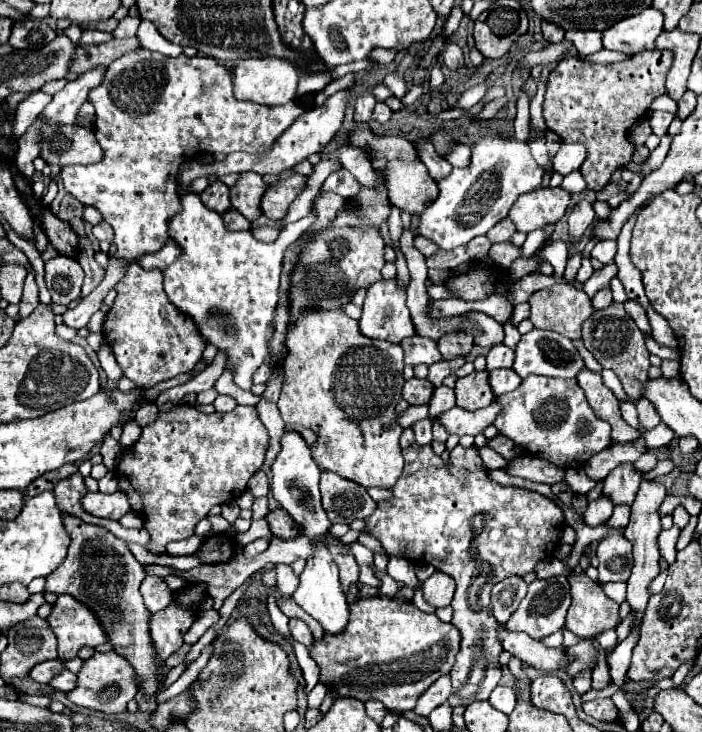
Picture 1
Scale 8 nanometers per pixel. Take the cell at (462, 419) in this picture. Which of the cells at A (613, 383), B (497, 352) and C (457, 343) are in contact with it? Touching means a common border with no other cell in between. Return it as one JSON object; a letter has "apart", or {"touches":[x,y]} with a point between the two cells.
{"A":"apart","B":"apart","C":"apart"}

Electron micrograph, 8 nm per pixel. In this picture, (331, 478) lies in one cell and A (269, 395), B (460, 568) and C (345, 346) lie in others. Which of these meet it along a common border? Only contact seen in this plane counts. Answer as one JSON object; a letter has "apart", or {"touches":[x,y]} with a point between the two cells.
{"A":"apart","B":{"touches":[372,512]},"C":{"touches":[345,477]}}

